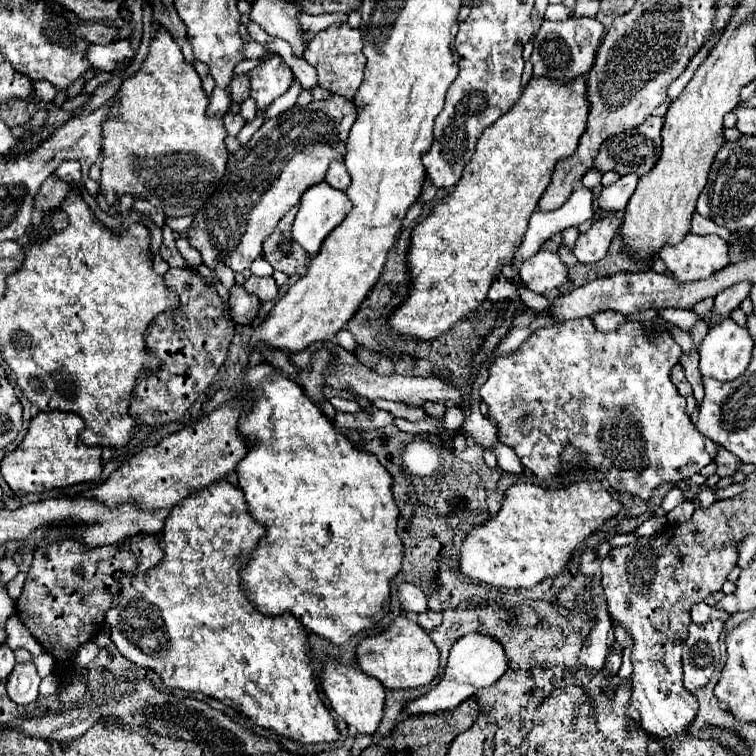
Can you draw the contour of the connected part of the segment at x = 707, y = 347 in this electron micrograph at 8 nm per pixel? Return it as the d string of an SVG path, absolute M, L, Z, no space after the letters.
M726 318L710 328L704 342L698 346L700 372L706 378L720 382L734 380L744 374L750 364L754 340L746 328L740 328L732 318Z

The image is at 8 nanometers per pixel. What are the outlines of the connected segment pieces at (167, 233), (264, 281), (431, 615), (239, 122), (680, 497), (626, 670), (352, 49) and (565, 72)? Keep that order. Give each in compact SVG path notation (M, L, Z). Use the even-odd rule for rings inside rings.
M162 226L162 246L160 246L160 256L170 264L170 268L190 268L186 266L186 260L178 254L176 250L176 240L174 240L174 234L170 230L170 226Z
M250 276L250 278L246 280L244 288L246 288L246 292L248 292L248 294L258 296L258 300L260 300L260 302L274 300L274 298L276 298L276 294L278 294L278 286L276 286L276 282L274 282L274 278L272 278L272 276L268 276L268 278Z
M428 610L428 612L424 612L424 614L418 614L416 622L418 622L426 632L430 632L430 630L434 630L434 628L438 628L438 626L442 624L442 614Z
M232 112L224 114L224 126L226 126L228 136L236 136L244 124L246 124L246 120L240 114L232 114Z
M672 488L668 494L666 494L666 498L664 498L664 502L662 502L662 508L666 510L666 512L670 512L670 510L674 510L678 504L682 504L686 500L686 496L684 496L684 492L680 490L680 488Z
M628 647L622 652L622 666L617 673L618 678L621 680L629 679L632 674L633 666L631 659L629 658L631 656L631 653L632 647Z
M332 24L326 30L318 32L314 40L306 46L304 60L316 68L320 88L332 94L340 94L344 98L354 98L362 82L366 64L366 56L362 54L362 36L356 28L350 28L348 24Z
M568 18L564 22L542 20L532 40L534 52L530 60L534 64L534 76L546 76L546 78L570 82L576 76L588 74L588 70L592 68L602 32L604 32L604 26L596 18Z

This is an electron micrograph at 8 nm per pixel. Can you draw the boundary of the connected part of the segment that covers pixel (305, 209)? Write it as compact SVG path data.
M320 182L302 194L300 210L292 226L292 236L308 254L318 254L324 238L348 216L350 210L352 210L352 202L342 190L332 188L328 182Z

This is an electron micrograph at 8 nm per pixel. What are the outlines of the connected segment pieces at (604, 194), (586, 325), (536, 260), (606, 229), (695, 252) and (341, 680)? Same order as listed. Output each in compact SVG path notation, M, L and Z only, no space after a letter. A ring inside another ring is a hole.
M636 174L622 176L612 186L602 188L602 192L598 196L598 206L604 208L604 210L624 210L628 200L630 200L630 196L636 190L636 184L638 184L638 176Z
M578 318L576 321L560 322L558 326L550 326L550 328L540 328L536 330L516 352L512 352L510 356L500 356L496 358L490 368L488 368L488 380L480 386L480 396L482 400L488 404L490 416L500 424L498 428L498 438L502 444L510 446L522 460L522 464L538 478L538 484L558 484L556 480L564 474L572 474L574 470L588 470L588 472L602 472L606 476L606 480L610 482L614 492L624 492L624 494L632 494L638 496L642 500L650 500L654 490L664 484L664 482L680 482L680 480L688 480L690 476L698 474L704 466L710 464L710 456L704 450L704 436L694 428L692 420L686 416L684 408L686 408L686 400L678 394L676 386L672 386L670 382L670 370L672 366L678 364L682 356L680 346L668 336L668 334L660 334L660 336L650 336L648 332L640 326L640 322L624 322L616 332L598 332L592 324L590 318ZM566 446L574 446L578 448L582 456L580 464L572 464L572 462L564 462L560 458L562 450Z
M540 252L520 266L520 278L528 290L544 294L566 282L566 264L560 262L558 252Z
M604 218L594 222L592 228L576 240L576 246L574 246L576 260L580 264L594 264L602 260L608 252L612 238L620 230L620 224L622 222L618 218Z
M688 234L680 244L664 246L658 258L664 260L678 284L710 278L730 264L728 244L720 236Z
M330 658L330 660L326 660L324 670L322 670L322 688L324 688L326 698L330 700L332 710L350 728L354 728L360 734L370 734L370 736L376 734L376 730L380 726L380 720L382 720L384 696L386 696L384 686L376 678L364 674L358 668L344 668L340 662L336 662L336 660Z

